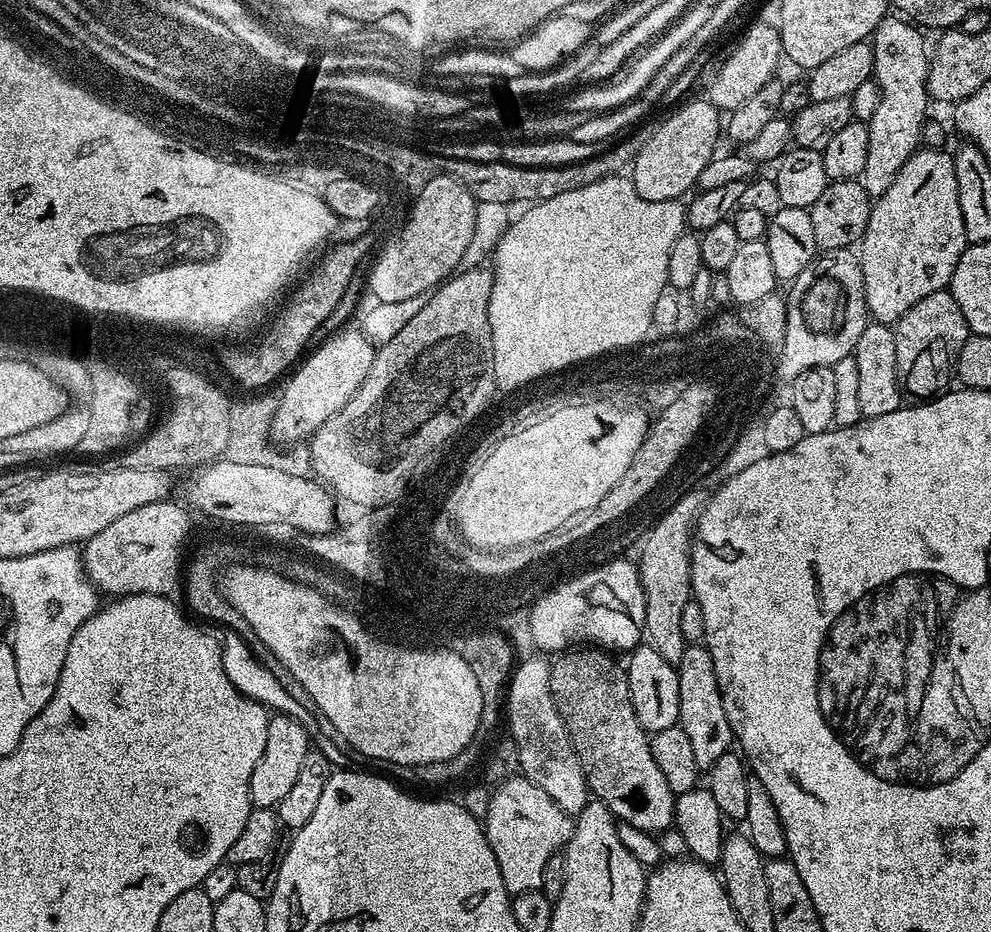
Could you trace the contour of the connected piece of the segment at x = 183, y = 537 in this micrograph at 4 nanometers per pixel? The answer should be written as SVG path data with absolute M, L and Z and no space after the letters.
M167 498L138 506L130 510L130 514L114 518L106 530L83 541L82 567L97 593L109 592L109 597L119 598L134 594L168 596L175 588L177 591L182 580L184 543L188 540L192 520L188 517L189 509L173 500Z

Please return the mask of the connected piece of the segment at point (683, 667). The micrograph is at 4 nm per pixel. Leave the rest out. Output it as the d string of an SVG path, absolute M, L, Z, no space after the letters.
M700 642L687 645L682 658L676 664L678 674L678 698L680 699L680 719L678 727L690 738L690 746L694 749L694 762L702 770L710 769L722 754L733 747L732 727L726 718L726 710L722 706L718 674L714 674L714 658L710 658L707 647Z

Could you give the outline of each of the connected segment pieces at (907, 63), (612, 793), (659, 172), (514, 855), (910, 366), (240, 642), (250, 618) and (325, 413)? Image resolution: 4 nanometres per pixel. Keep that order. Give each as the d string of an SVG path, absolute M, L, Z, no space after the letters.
M896 14L885 16L870 37L874 50L872 75L880 88L878 110L866 123L870 146L866 150L866 166L858 177L860 184L875 198L890 190L890 182L906 166L917 148L921 147L924 121L929 119L928 66L929 45L924 45L925 33L915 23Z
M584 646L579 650L565 650L551 661L550 694L556 698L556 709L572 740L580 765L588 779L589 793L601 800L611 810L617 821L624 821L638 830L657 834L673 827L677 793L666 786L666 777L654 762L652 741L649 733L638 722L636 711L630 698L628 673L616 665L617 657L596 646Z
M706 98L699 99L682 105L673 116L655 125L650 142L638 150L632 161L632 185L638 194L642 194L642 198L646 198L646 202L666 202L687 197L699 185L702 170L706 170L712 157L717 155L716 143L720 136L722 140L722 113Z
M523 774L509 776L507 780L499 785L488 797L488 815L483 817L482 823L484 833L490 842L490 850L494 850L494 858L498 858L498 870L502 870L502 882L509 894L517 892L538 892L542 886L542 874L546 871L546 862L557 855L567 845L572 837L573 817L568 816L534 782L530 782Z
M951 291L926 294L922 302L910 306L910 310L900 316L894 331L901 389L907 395L909 392L916 396L912 398L932 398L943 393L949 387L948 379L953 379L956 359L970 335L966 318Z
M228 630L225 632L228 633L226 633L225 636L222 636L222 639L220 640L222 666L226 670L226 678L230 678L230 682L234 682L236 689L246 698L250 698L254 702L263 704L265 708L271 710L273 713L281 716L289 716L290 718L297 720L308 733L315 734L315 747L319 748L322 754L326 754L326 758L330 758L330 762L334 766L347 765L344 763L347 762L347 754L349 755L349 753L345 751L345 749L341 747L341 745L337 743L327 731L325 731L326 733L320 732L316 736L316 731L319 730L321 721L317 719L308 708L298 706L298 702L294 702L294 698L290 698L290 694L286 694L286 690L282 690L282 682L278 682L278 678L274 678L272 668L269 667L269 665L264 665L263 662L252 653L251 646L244 641L245 637L235 630Z
M236 563L223 569L218 580L220 593L247 622L248 632L268 647L275 663L290 670L290 674L302 682L315 711L332 723L331 731L349 749L357 748L372 760L409 766L452 760L467 749L464 747L482 728L485 692L478 686L478 678L474 678L474 670L470 670L463 654L456 650L400 652L397 648L380 648L376 640L368 640L366 630L360 629L358 621L352 620L350 614L336 612L336 607L329 606L326 598L305 588L296 588L296 581L271 567L255 568L248 563Z
M352 328L334 333L325 344L318 345L312 353L309 351L299 367L287 377L288 385L275 401L271 439L276 439L280 444L307 441L331 416L338 414L338 410L346 406L346 402L350 402L358 386L362 386L375 357L373 342L363 331L355 332Z

